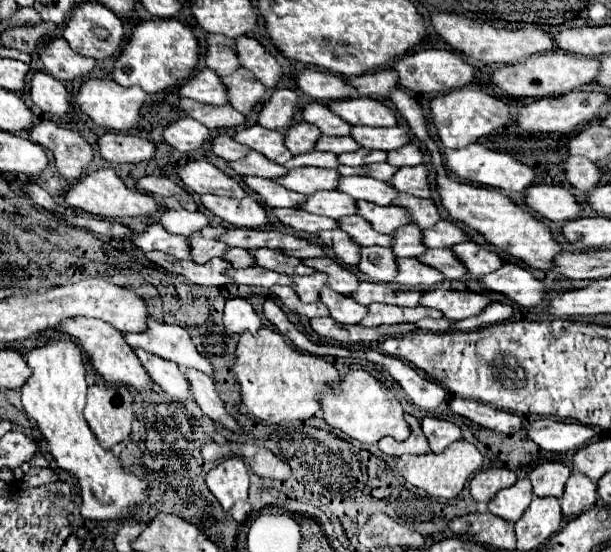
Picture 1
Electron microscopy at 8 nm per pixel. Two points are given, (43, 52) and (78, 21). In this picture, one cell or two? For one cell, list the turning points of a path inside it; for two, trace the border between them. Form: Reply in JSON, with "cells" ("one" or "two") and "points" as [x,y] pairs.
{"cells":"two","points":[[59,32],[76,53],[97,60]]}

